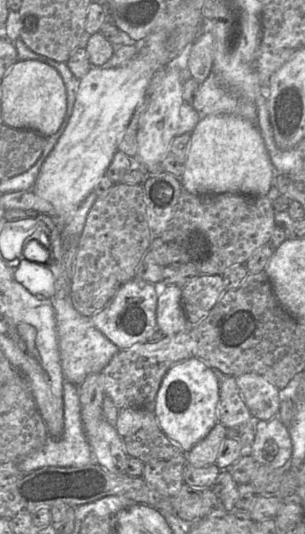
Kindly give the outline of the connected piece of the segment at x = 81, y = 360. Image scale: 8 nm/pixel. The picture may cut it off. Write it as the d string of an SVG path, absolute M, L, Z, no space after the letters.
M51 271L55 280L54 295L52 297L52 305L55 311L60 361L64 379L79 386L85 377L91 373L99 373L108 365L112 357L119 351L119 348L109 340L92 322L91 317L80 314L71 303L70 295L66 296L64 290L57 289L57 279Z

